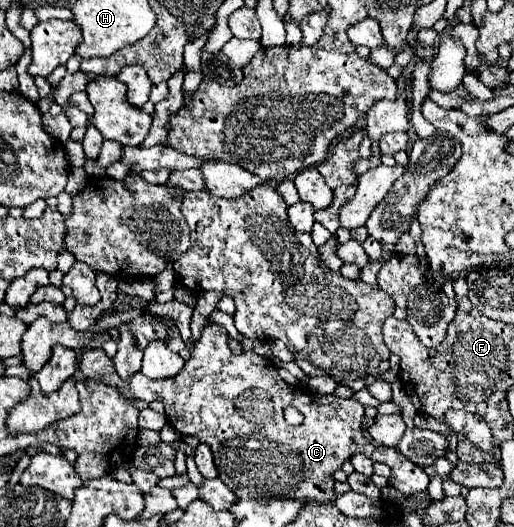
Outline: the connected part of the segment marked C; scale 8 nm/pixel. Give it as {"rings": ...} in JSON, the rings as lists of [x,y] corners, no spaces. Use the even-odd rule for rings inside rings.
{"rings":[[[211,323],[205,325],[199,341],[195,343],[195,349],[185,363],[185,367],[175,375],[159,381],[151,381],[141,371],[131,375],[129,381],[123,381],[119,373],[115,373],[115,367],[111,365],[111,357],[101,347],[89,349],[83,353],[79,361],[79,369],[87,379],[97,379],[105,385],[111,385],[117,391],[129,391],[137,399],[151,403],[151,399],[159,399],[165,405],[167,421],[173,429],[177,429],[181,435],[195,435],[201,443],[209,443],[215,465],[219,471],[219,479],[235,491],[237,499],[271,499],[271,497],[295,497],[301,501],[317,501],[317,503],[329,503],[336,498],[334,490],[335,480],[333,473],[349,461],[355,453],[367,455],[371,461],[385,463],[391,467],[391,485],[401,491],[403,495],[415,495],[419,491],[427,491],[429,475],[417,467],[415,463],[407,461],[403,453],[399,453],[395,447],[375,447],[361,435],[361,421],[363,421],[363,405],[355,399],[341,399],[337,395],[319,395],[303,385],[289,385],[285,383],[271,359],[261,357],[253,351],[243,351],[235,355],[229,347],[229,333],[223,325]],[[291,405],[299,409],[305,415],[305,421],[297,427],[291,427],[283,419],[283,409]]]}

